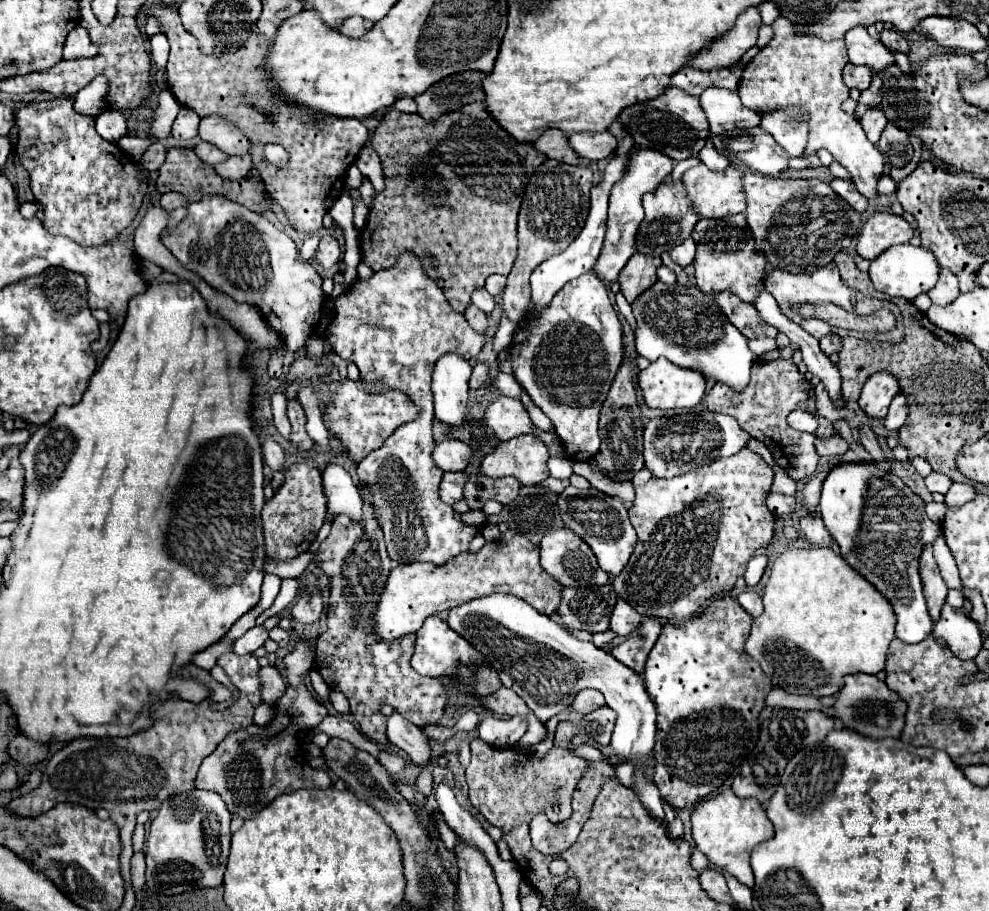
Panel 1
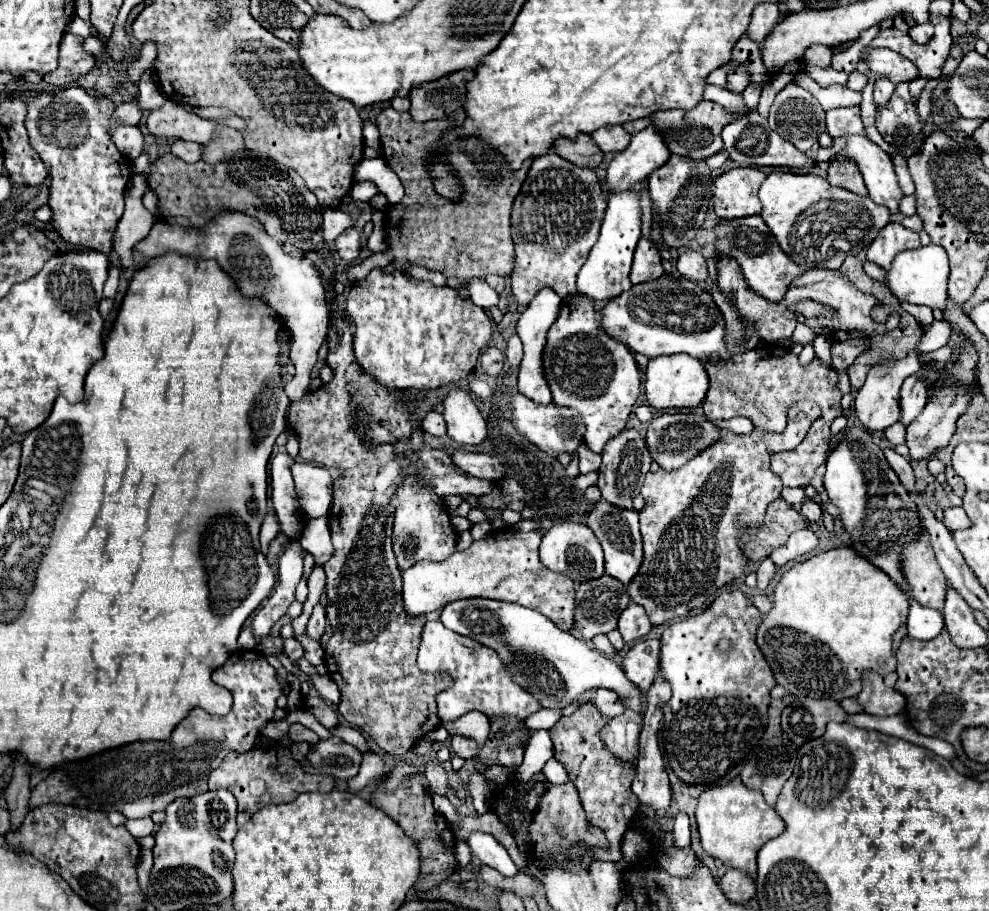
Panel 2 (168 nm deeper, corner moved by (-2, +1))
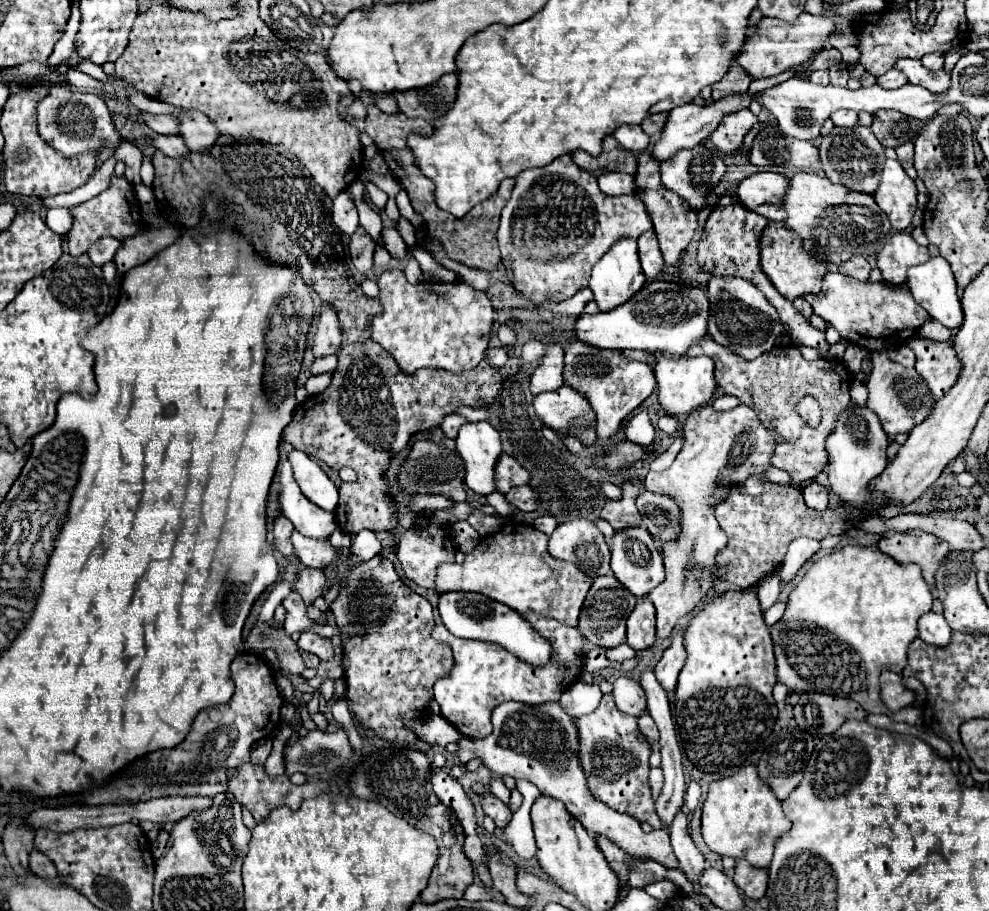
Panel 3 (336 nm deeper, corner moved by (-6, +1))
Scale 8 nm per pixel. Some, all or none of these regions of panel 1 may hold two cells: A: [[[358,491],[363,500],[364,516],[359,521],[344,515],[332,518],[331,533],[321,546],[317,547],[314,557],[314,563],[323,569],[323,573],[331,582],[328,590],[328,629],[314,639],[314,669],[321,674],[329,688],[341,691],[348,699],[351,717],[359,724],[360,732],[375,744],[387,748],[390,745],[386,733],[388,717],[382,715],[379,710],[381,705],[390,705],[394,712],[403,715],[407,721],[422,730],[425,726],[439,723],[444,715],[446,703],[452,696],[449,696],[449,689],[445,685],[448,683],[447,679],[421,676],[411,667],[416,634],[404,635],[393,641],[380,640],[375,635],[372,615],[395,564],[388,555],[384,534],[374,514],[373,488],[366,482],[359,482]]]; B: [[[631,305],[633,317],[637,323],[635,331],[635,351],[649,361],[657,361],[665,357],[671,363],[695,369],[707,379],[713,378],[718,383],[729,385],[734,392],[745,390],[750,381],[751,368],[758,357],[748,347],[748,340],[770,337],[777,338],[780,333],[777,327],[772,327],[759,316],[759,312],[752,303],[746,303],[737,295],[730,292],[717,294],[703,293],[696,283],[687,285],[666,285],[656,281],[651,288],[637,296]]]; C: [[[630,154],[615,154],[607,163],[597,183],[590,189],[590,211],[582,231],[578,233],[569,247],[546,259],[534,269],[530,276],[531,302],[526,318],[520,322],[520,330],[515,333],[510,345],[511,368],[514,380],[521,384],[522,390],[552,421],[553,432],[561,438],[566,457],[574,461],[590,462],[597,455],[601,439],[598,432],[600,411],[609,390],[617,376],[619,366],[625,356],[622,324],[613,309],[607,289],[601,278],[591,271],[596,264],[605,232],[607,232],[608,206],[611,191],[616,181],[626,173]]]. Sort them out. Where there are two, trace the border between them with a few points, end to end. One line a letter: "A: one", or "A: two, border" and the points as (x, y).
A: one
B: two, border (714, 294), (714, 300), (720, 310), (747, 340)
C: two, border (590, 271), (583, 272), (575, 279), (569, 280), (544, 308), (529, 313)

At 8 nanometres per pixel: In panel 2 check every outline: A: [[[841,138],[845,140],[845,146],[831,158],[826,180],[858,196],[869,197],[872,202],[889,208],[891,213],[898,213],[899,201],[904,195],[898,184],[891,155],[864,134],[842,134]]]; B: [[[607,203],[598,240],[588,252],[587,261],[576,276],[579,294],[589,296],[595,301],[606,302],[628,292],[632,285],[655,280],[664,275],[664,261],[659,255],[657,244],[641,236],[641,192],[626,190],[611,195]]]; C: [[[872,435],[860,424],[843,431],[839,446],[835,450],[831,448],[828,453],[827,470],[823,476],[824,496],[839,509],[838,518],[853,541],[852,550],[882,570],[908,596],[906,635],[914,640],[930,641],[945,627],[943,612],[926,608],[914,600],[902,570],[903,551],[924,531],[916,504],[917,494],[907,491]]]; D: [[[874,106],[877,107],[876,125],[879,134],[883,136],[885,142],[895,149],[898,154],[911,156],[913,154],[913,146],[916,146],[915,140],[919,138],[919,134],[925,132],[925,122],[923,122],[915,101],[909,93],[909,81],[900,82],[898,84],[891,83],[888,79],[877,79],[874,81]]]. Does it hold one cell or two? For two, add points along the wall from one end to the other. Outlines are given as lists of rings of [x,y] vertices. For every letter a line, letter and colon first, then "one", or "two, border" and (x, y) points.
A: two, border (839, 154), (846, 156), (854, 164), (863, 180), (868, 196)
B: two, border (642, 237), (636, 243), (628, 273), (628, 280), (632, 284)
C: one
D: two, border (896, 85), (889, 99), (877, 109)

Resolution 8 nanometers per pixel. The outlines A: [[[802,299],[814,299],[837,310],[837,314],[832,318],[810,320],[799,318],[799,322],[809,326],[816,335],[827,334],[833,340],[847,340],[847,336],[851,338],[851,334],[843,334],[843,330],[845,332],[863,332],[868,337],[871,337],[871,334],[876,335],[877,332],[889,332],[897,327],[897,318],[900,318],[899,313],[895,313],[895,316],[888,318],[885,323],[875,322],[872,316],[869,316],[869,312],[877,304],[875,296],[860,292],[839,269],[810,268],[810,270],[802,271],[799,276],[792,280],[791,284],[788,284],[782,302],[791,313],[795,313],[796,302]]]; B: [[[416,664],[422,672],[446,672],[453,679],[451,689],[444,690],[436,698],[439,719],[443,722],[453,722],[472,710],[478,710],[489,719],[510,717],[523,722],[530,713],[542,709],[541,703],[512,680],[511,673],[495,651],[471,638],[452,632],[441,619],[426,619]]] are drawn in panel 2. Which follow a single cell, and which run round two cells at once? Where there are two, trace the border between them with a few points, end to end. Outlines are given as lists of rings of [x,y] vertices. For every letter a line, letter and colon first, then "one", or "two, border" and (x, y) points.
A: one
B: one

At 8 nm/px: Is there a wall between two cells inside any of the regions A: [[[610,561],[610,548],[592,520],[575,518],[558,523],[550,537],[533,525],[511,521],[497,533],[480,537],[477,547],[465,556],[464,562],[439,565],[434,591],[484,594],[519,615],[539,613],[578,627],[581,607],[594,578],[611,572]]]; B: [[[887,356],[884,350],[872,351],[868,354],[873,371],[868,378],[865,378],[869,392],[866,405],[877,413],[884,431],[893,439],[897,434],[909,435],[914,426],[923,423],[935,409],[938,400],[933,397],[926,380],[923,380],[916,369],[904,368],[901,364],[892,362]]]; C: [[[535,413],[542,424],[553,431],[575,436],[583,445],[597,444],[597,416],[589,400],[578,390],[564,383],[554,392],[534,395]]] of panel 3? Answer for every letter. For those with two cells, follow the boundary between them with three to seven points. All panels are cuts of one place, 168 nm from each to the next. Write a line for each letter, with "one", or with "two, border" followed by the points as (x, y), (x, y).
A: two, border (548, 537), (547, 550), (554, 557), (574, 563), (593, 578)
B: one
C: one

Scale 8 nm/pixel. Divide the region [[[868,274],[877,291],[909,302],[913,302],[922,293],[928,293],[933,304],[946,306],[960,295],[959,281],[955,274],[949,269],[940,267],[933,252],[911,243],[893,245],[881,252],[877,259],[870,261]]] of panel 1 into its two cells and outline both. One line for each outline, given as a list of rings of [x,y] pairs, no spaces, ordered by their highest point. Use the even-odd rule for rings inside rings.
[[[904,243],[893,245],[870,261],[868,274],[874,288],[892,298],[902,298],[913,302],[919,295],[927,294],[939,280],[940,265],[933,252],[921,246]]]
[[[940,267],[939,280],[933,289],[928,291],[931,302],[935,305],[946,306],[955,301],[960,295],[959,281],[949,269]]]

